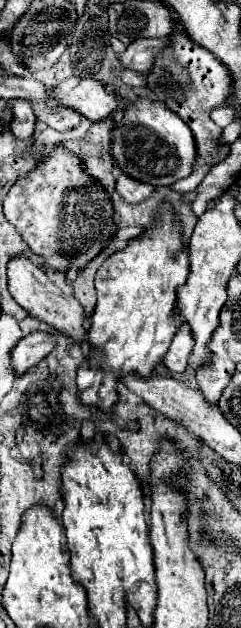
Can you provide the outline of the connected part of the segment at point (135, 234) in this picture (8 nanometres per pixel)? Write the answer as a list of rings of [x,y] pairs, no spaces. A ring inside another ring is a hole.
[[[126,227],[124,229],[119,229],[115,232],[115,238],[117,239],[123,239],[126,241],[132,240],[132,239],[138,239],[140,235],[144,233],[144,228],[141,227]]]

